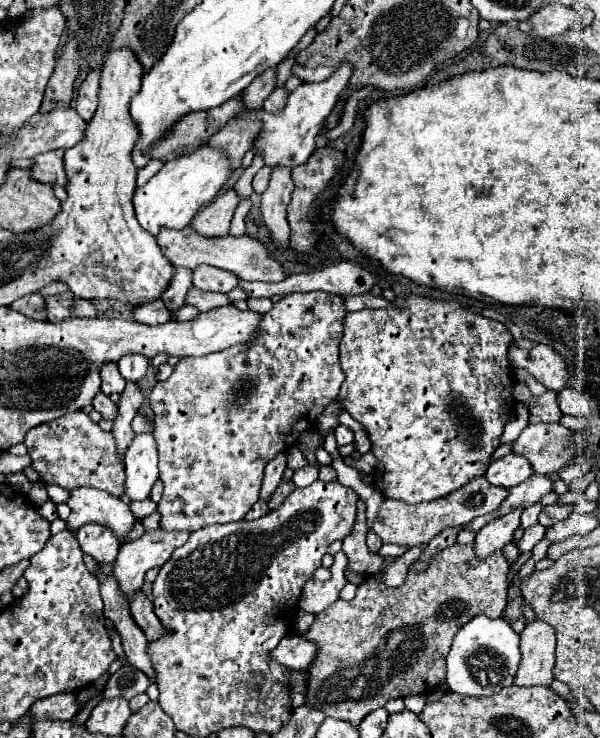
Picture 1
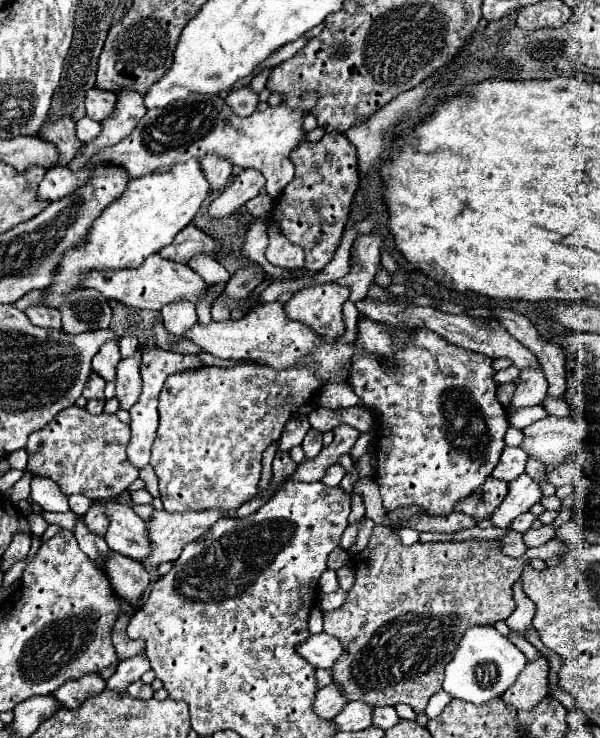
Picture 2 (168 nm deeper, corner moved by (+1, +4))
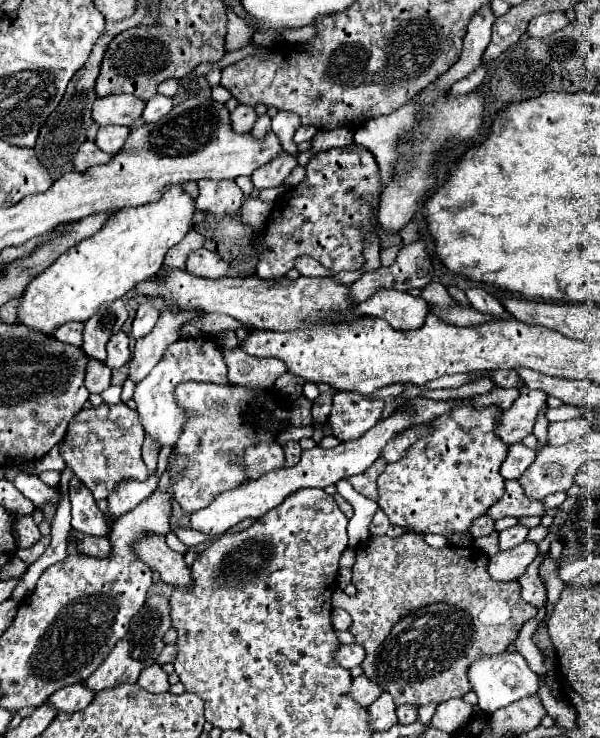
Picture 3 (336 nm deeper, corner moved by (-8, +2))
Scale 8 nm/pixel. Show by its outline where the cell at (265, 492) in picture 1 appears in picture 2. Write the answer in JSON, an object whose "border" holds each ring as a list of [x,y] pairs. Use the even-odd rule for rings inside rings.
{"border":[[[304,415],[302,417],[292,417],[286,423],[286,429],[282,431],[282,437],[278,441],[278,453],[288,453],[294,445],[300,445],[308,429],[310,429],[310,423]]]}

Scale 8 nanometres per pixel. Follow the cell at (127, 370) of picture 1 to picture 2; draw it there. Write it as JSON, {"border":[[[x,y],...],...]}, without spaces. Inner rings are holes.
{"border":[[[124,335],[122,339],[120,339],[120,353],[122,353],[122,357],[130,357],[130,355],[134,355],[136,353],[136,349],[138,349],[138,341],[132,337],[132,335]]]}

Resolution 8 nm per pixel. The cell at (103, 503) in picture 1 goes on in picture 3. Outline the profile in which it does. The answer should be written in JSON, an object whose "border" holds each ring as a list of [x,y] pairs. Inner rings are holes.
{"border":[[[147,535],[147,539],[139,539],[139,543],[135,543],[135,551],[151,569],[159,571],[167,585],[183,589],[191,587],[191,569],[185,565],[183,555],[171,551],[165,539],[159,539],[159,535]]]}

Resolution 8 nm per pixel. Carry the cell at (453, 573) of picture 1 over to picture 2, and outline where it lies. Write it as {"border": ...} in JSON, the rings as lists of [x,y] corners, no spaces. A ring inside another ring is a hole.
{"border":[[[374,527],[368,547],[352,557],[356,583],[348,591],[346,603],[324,613],[324,633],[340,639],[344,647],[342,657],[330,669],[332,683],[342,689],[346,701],[362,701],[372,707],[408,703],[414,711],[424,711],[430,695],[442,689],[444,667],[462,633],[470,625],[494,625],[508,619],[516,609],[512,585],[518,581],[522,565],[532,557],[546,561],[564,553],[566,543],[560,539],[528,549],[522,559],[504,555],[498,539],[404,547],[394,529]]]}

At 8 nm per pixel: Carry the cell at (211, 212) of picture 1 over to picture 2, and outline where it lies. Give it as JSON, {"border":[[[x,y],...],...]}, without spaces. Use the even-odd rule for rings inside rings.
{"border":[[[244,169],[238,177],[234,177],[234,181],[210,203],[208,213],[210,217],[216,219],[224,219],[228,215],[232,215],[234,211],[238,211],[246,201],[250,201],[252,197],[258,195],[258,191],[264,187],[266,179],[260,171],[254,169]]]}

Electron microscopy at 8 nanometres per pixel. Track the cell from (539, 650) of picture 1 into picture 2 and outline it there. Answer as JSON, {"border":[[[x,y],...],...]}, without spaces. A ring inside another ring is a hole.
{"border":[[[540,653],[540,659],[528,661],[516,683],[504,691],[502,699],[516,709],[532,709],[542,697],[548,695],[548,659]]]}

